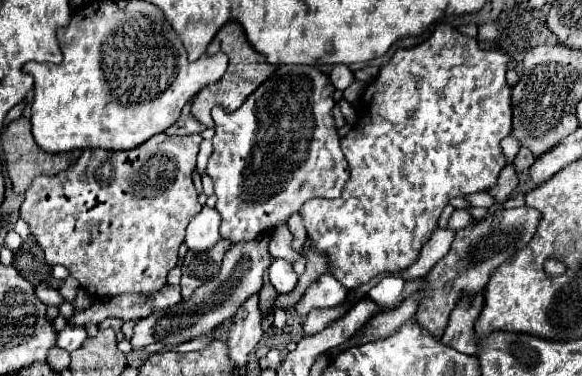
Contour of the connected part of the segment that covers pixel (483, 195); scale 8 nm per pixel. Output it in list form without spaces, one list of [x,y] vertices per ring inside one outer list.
[[[474,192],[474,194],[466,194],[464,200],[470,206],[484,206],[484,208],[492,208],[494,206],[494,198],[488,192]]]

